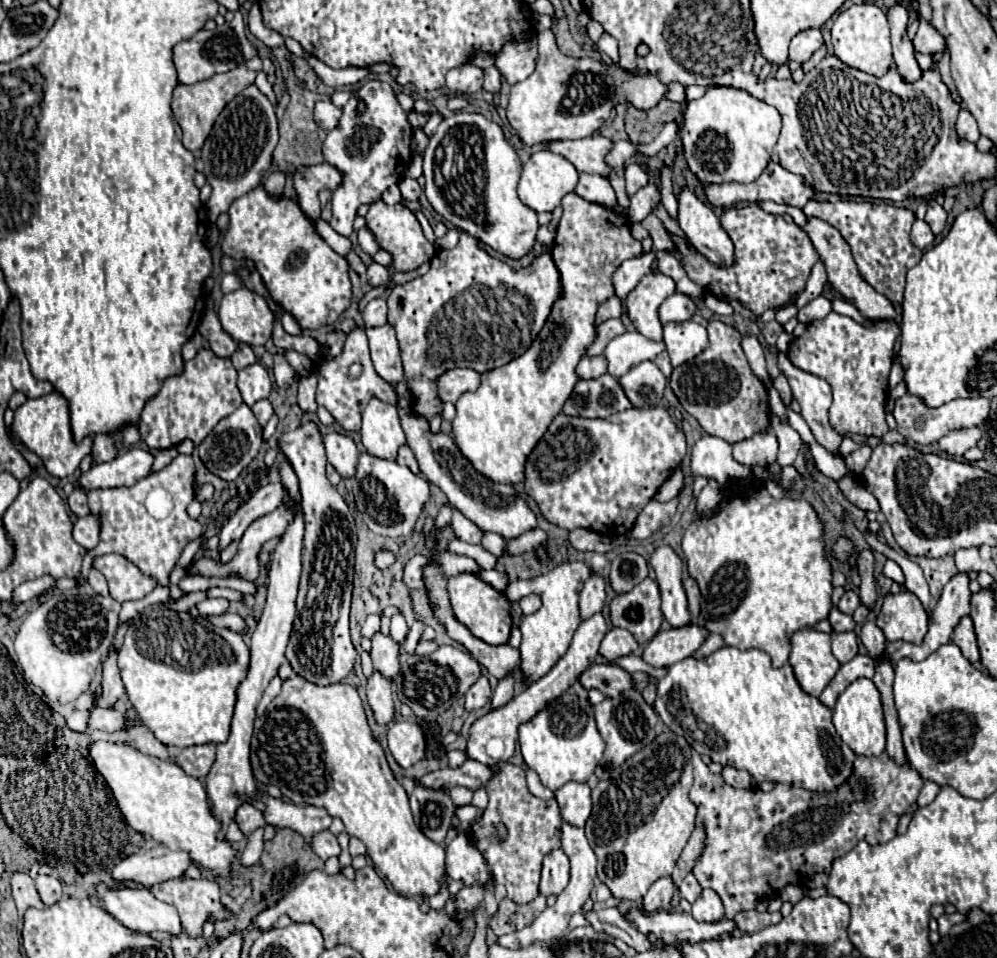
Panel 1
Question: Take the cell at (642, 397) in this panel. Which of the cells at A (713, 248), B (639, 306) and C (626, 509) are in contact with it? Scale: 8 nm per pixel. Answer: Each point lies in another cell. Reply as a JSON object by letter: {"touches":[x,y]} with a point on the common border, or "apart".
{"A":"apart","B":"apart","C":{"touches":[647,408]}}

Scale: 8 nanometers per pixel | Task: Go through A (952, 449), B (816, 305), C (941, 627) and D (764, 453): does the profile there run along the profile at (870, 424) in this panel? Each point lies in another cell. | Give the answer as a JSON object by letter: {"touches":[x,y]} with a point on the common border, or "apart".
{"A":"apart","B":{"touches":[819,318]},"C":"apart","D":"apart"}

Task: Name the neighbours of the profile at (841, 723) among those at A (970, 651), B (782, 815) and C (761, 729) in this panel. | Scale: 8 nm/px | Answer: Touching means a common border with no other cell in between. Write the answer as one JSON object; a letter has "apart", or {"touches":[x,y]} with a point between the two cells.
{"A":"apart","B":{"touches":[871,756]},"C":{"touches":[840,735]}}

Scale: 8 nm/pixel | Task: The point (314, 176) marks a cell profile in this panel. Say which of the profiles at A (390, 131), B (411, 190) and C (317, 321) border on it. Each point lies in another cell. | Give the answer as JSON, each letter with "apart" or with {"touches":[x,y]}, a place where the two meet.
{"A":{"touches":[338,170]},"B":"apart","C":{"touches":[304,212]}}

